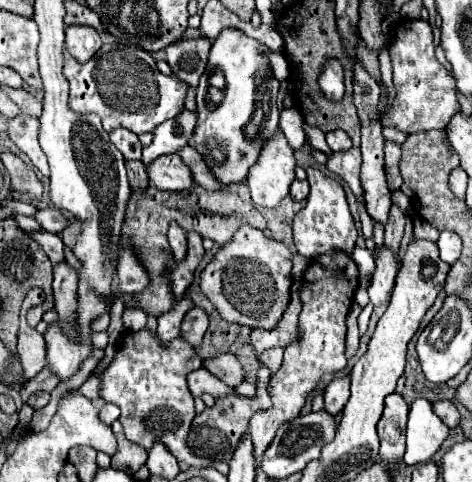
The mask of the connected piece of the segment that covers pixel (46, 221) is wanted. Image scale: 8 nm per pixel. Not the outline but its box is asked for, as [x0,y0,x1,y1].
[36,207,74,233]

